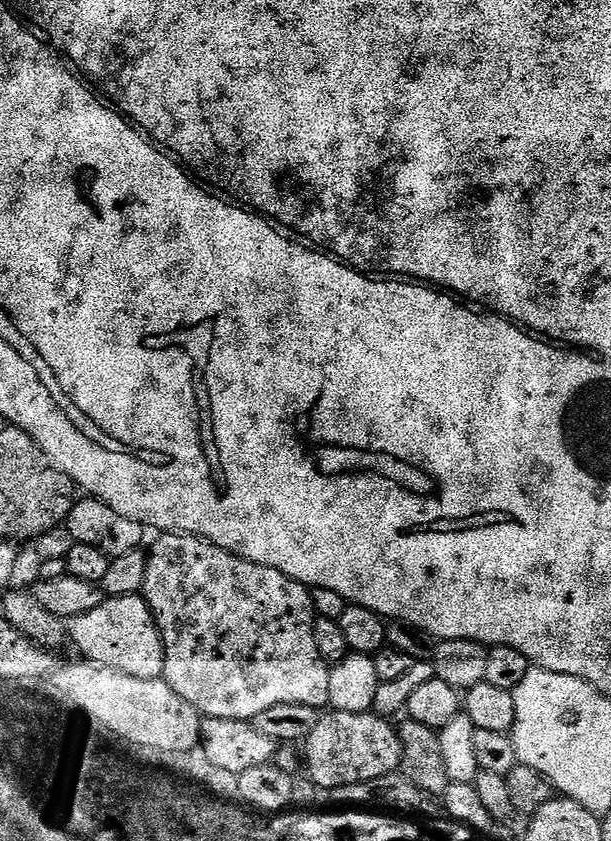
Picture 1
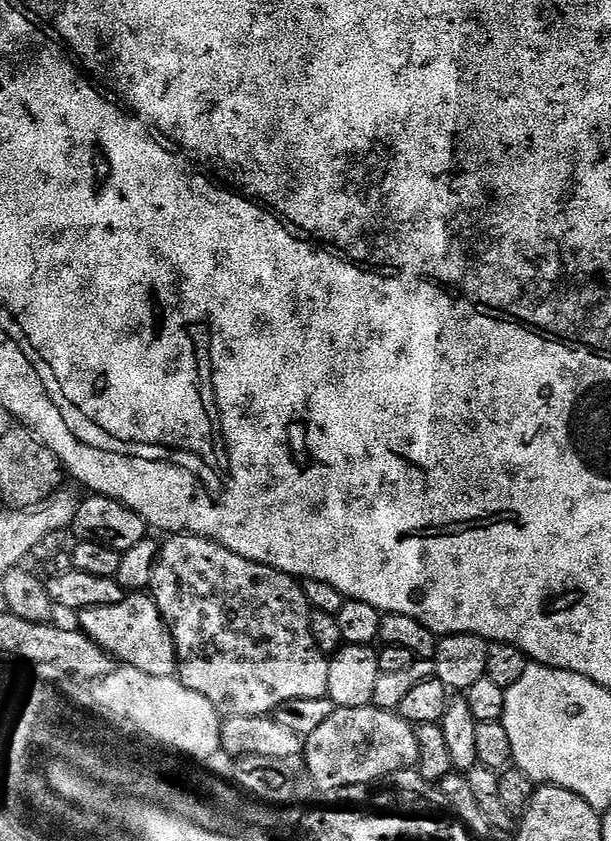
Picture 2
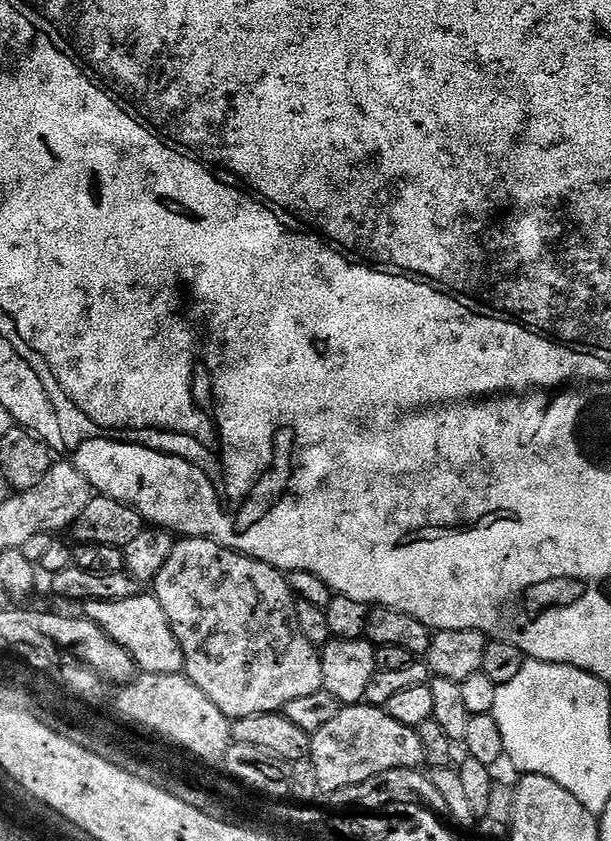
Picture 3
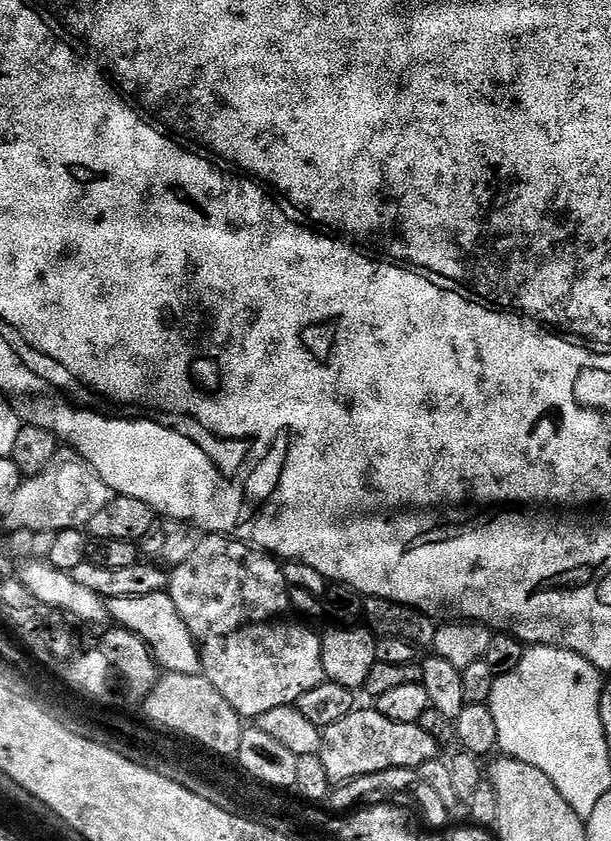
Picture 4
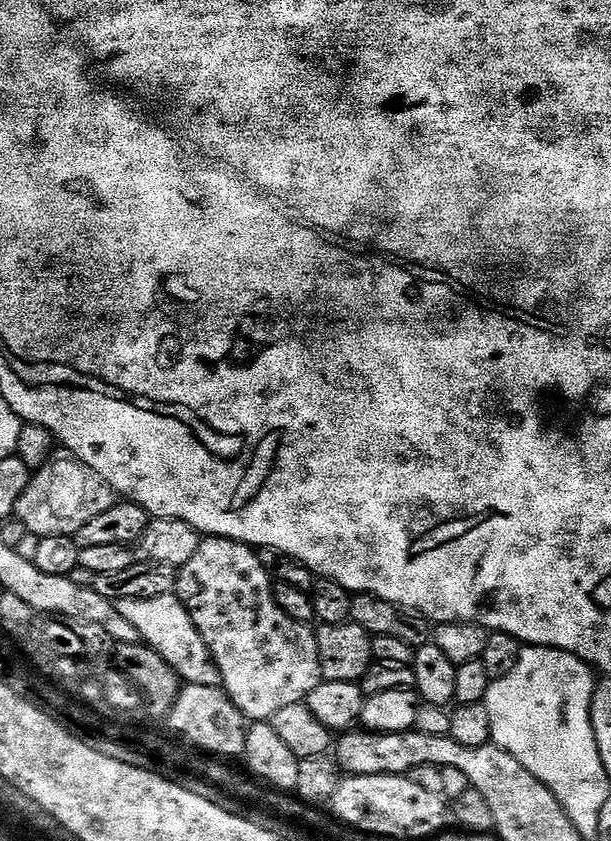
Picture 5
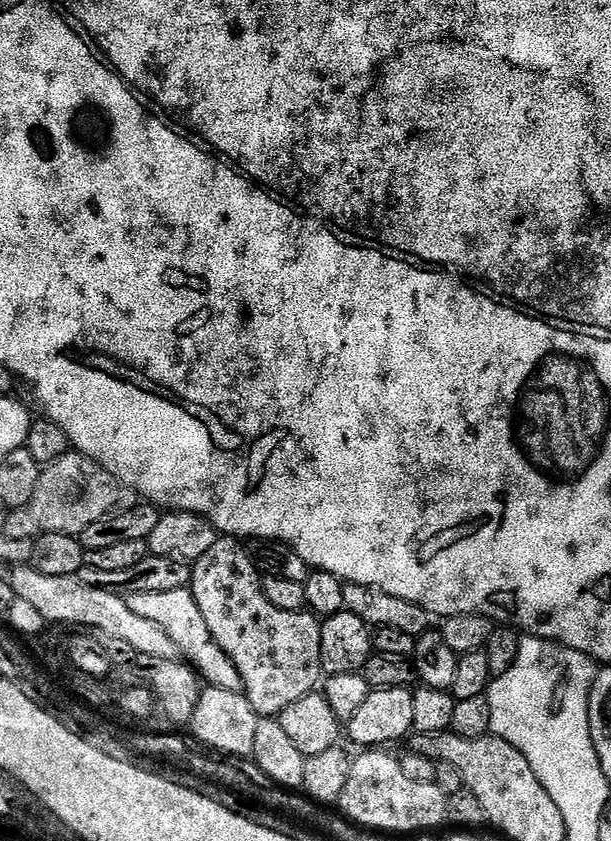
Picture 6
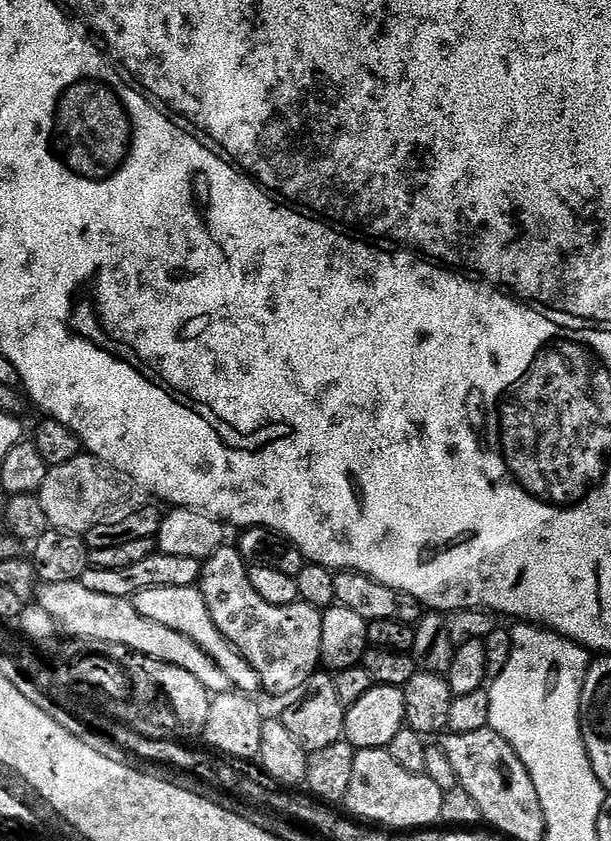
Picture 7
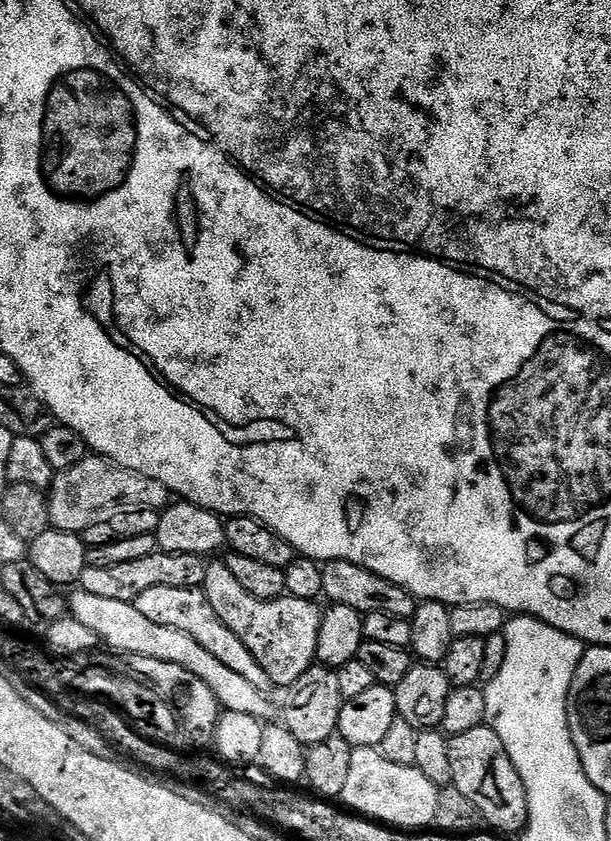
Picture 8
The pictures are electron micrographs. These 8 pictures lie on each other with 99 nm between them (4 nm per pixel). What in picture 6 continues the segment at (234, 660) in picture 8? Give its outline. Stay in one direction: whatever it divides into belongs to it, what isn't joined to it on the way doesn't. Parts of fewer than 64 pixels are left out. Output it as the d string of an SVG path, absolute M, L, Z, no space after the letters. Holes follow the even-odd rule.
M191 587L151 594L130 594L124 597L124 601L126 606L130 606L130 610L134 610L134 614L138 614L138 618L156 622L166 632L166 638L174 642L177 653L191 665L205 685L231 692L241 691L242 678L234 662L226 658L222 646L214 642L210 629L206 627L206 622L202 618L202 610L198 610L198 602L194 602Z

